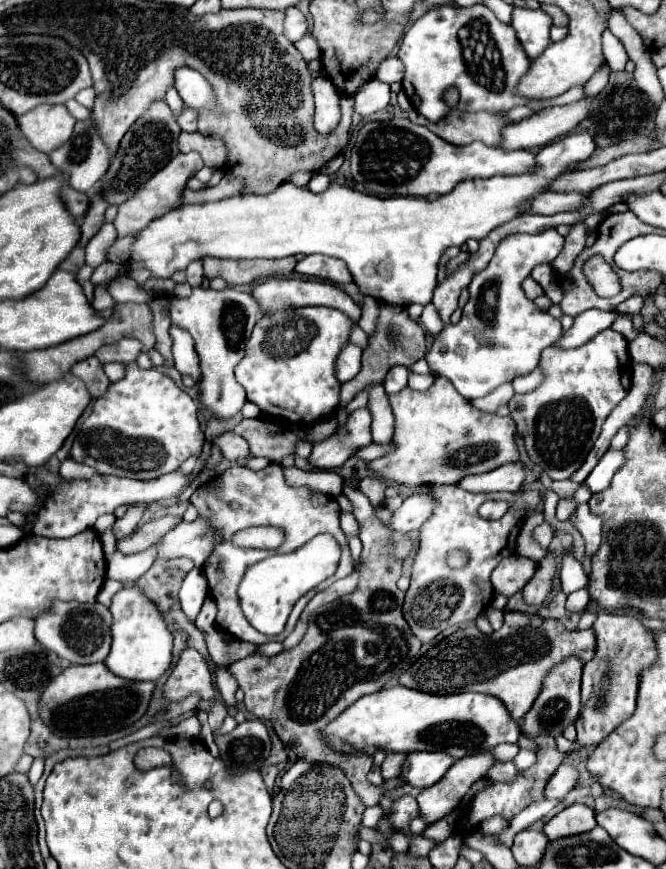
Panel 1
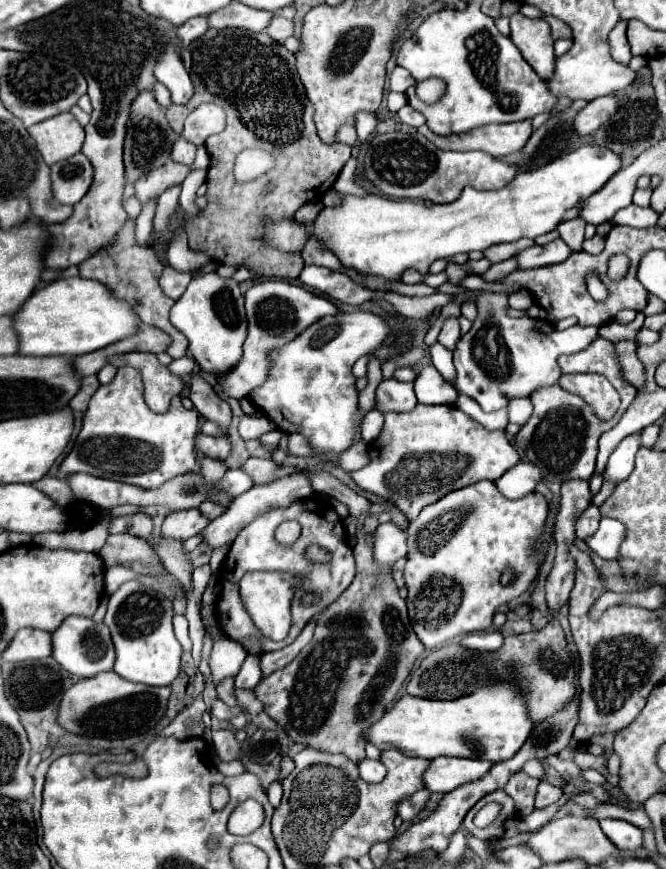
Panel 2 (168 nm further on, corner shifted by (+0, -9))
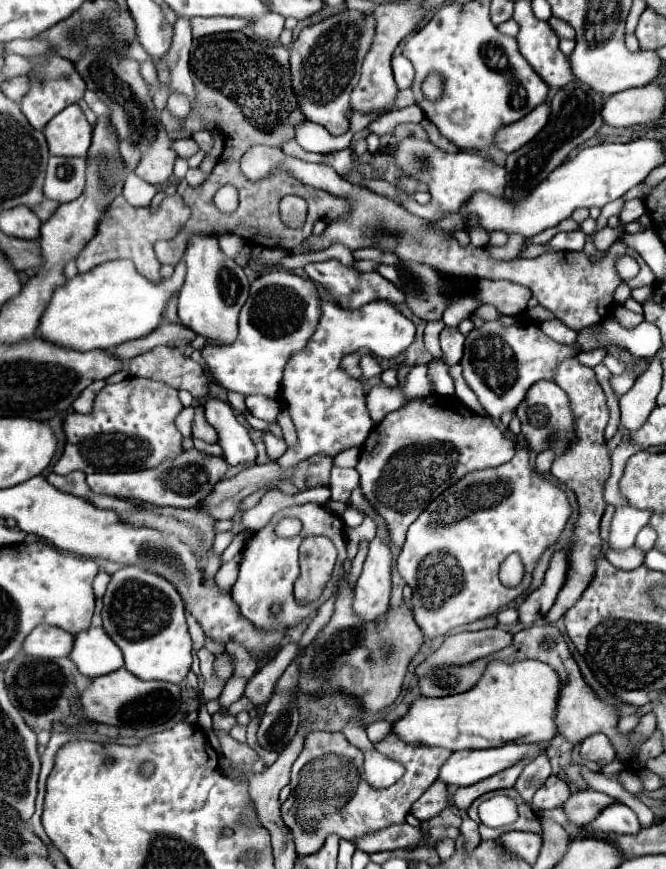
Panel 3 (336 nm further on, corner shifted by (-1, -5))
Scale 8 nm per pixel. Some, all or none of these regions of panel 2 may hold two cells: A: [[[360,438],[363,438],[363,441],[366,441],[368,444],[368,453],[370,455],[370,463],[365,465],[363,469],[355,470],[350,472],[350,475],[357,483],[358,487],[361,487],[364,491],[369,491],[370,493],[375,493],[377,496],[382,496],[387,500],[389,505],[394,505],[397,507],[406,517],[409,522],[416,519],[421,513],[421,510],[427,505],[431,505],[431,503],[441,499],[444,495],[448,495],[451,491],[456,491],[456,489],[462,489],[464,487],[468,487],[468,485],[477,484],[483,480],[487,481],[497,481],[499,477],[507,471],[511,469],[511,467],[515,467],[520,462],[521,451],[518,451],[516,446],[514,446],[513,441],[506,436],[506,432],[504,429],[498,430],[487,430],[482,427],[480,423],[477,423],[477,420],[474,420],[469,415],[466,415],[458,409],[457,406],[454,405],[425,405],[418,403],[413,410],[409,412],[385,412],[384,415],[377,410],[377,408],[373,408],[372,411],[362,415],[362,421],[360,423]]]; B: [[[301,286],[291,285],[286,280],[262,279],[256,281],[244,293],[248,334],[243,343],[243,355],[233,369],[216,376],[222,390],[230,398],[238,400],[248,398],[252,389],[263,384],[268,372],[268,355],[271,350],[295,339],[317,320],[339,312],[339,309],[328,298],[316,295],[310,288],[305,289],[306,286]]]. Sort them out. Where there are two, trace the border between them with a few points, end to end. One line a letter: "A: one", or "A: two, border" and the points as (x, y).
A: two, border (383, 415), (380, 432), (368, 444)
B: one

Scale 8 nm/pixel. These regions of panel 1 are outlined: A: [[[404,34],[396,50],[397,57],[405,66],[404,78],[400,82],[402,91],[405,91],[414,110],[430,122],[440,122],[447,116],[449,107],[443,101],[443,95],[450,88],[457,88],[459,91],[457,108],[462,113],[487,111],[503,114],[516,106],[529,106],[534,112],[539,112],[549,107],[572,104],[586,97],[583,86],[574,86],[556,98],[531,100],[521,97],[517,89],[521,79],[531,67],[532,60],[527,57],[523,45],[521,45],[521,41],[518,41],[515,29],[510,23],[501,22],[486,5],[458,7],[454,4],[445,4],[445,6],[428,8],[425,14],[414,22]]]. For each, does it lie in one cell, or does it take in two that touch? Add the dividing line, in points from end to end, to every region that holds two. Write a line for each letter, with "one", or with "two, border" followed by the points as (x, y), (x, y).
A: one

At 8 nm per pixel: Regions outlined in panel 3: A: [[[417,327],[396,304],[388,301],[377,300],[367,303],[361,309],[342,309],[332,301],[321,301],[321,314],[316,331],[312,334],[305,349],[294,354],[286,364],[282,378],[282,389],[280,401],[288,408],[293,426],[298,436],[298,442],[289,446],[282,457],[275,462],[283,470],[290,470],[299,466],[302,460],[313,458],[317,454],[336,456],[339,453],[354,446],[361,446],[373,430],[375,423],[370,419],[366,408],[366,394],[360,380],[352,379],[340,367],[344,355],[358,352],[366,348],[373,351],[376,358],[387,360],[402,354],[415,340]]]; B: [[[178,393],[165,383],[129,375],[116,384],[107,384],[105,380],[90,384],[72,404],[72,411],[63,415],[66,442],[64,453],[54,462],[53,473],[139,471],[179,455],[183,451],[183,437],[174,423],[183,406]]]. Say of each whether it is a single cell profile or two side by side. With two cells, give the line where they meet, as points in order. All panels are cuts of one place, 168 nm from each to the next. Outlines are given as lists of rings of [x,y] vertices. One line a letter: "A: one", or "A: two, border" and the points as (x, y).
A: one
B: two, border (107, 384), (97, 393), (89, 412), (72, 411)

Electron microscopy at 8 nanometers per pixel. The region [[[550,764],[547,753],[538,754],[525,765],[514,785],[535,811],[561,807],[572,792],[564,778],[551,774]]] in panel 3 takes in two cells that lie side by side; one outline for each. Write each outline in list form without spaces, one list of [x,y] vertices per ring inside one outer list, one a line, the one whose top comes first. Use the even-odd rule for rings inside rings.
[[[547,753],[538,754],[529,760],[518,776],[514,788],[527,803],[531,803],[534,793],[550,777],[551,765]]]
[[[551,774],[542,787],[534,793],[531,801],[533,809],[539,811],[561,807],[572,792],[568,784],[564,778]]]

